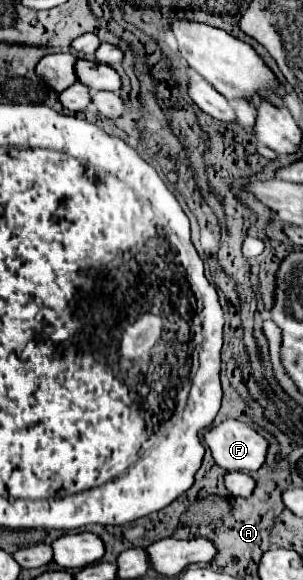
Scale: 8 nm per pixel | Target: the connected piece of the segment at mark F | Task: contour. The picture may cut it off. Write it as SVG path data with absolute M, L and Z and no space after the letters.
M227 419L211 427L203 441L211 449L215 463L225 471L259 471L269 449L269 441L239 419Z

